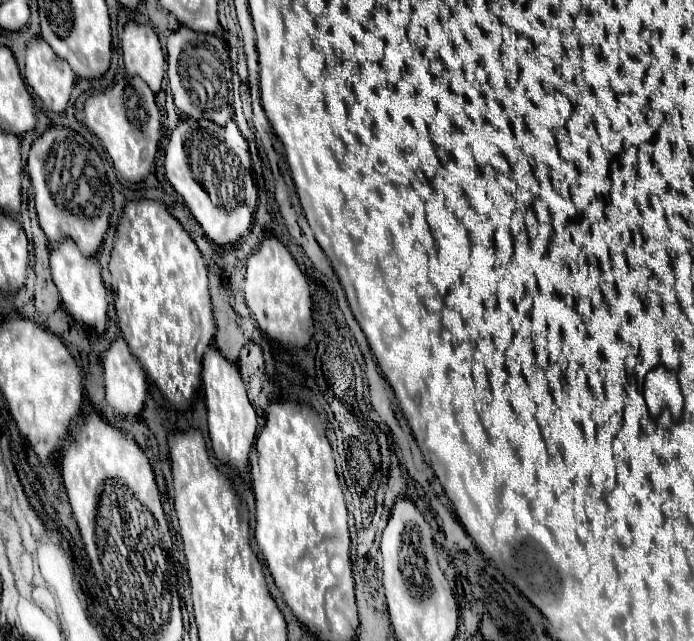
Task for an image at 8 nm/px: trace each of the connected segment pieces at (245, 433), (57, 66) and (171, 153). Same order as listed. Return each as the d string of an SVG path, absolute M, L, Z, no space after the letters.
M214 345L208 347L202 363L204 363L202 383L204 383L204 395L206 395L206 407L208 407L208 433L210 433L210 441L212 441L212 451L220 463L236 467L240 477L248 483L250 481L248 479L250 477L248 455L256 441L258 415L256 415L252 403L248 401L246 387L242 383L238 365L228 363L228 359L224 359L220 355L220 351L216 351Z
M42 37L32 39L26 47L24 75L26 83L42 99L48 111L64 113L76 83L76 75L68 67L68 61L58 59Z
M184 119L170 135L164 155L168 183L184 199L204 235L216 245L234 245L252 227L258 189L252 177L248 143L234 121L218 127L208 119Z

